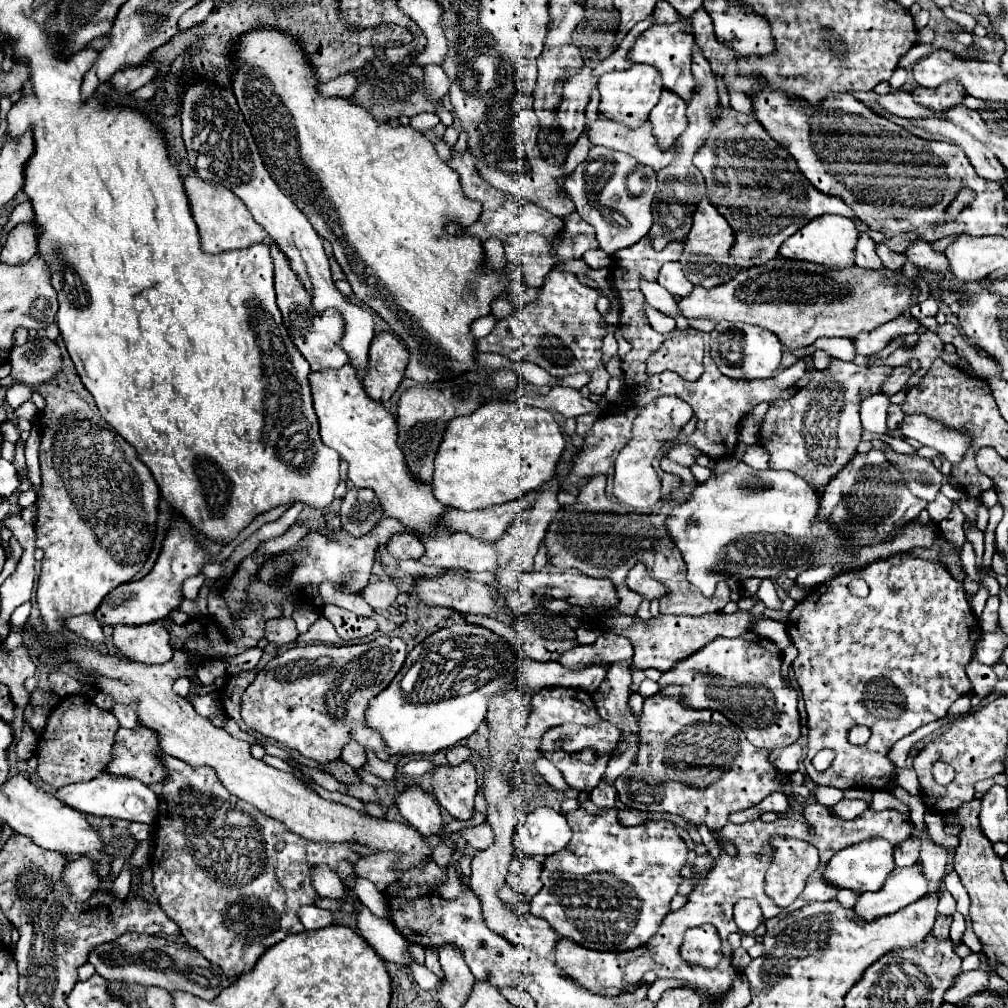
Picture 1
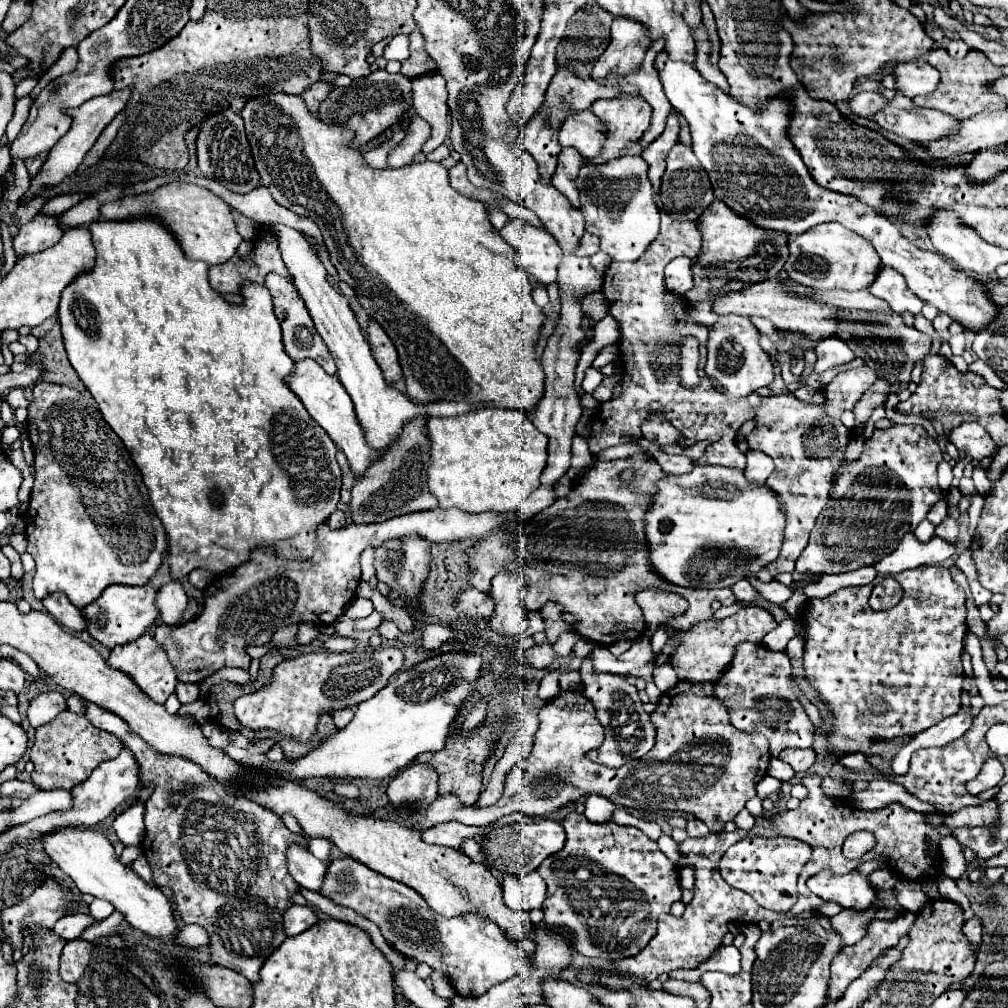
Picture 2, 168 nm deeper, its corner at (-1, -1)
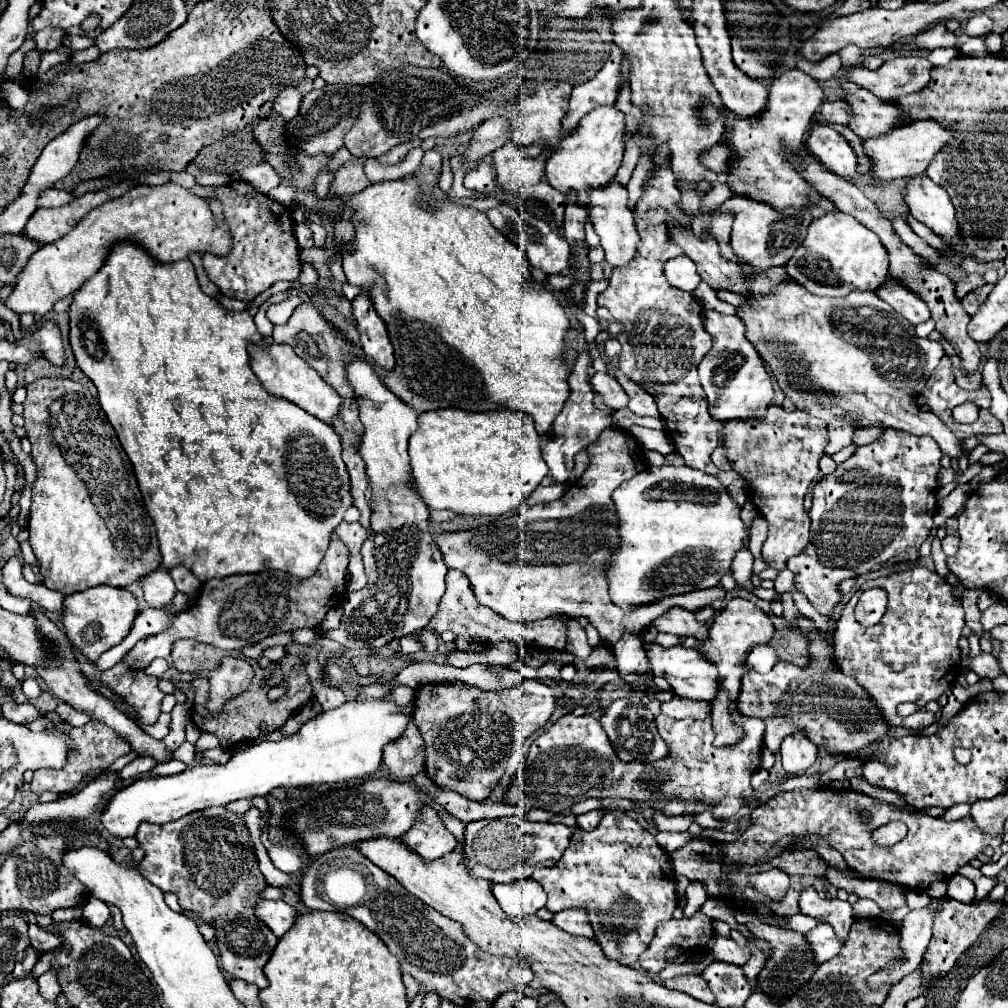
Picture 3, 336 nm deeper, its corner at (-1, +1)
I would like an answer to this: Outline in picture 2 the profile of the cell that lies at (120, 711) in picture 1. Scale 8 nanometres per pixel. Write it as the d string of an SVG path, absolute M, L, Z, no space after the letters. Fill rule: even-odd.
M84 701L84 717L94 727L118 737L122 745L132 751L140 769L140 781L144 785L150 781L154 783L154 793L146 801L144 811L146 837L140 845L144 857L152 867L154 885L172 889L176 909L184 923L196 923L210 933L210 949L214 963L238 971L250 983L258 983L260 981L258 971L262 963L286 939L282 927L282 913L292 905L290 895L298 891L298 883L290 877L286 869L284 851L288 849L290 843L306 845L306 839L302 835L290 833L276 813L264 809L262 805L250 801L248 797L230 795L230 791L222 791L222 785L208 773L204 773L202 767L198 767L196 763L184 757L164 755L156 751L146 741L138 739L138 735L134 735L130 727L126 727L126 721L118 719L118 715ZM172 791L186 791L178 807L170 807L168 803Z

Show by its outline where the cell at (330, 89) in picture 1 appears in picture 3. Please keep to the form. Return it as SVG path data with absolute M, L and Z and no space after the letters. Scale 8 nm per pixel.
M290 87L290 89L284 89L276 103L274 103L274 113L280 113L284 115L284 119L294 119L298 115L298 109L300 109L300 103L302 103L302 97L304 93L296 87Z

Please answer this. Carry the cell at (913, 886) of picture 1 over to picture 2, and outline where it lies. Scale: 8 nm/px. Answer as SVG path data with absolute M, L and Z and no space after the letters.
M872 905L868 911L862 911L858 915L854 915L854 911L840 911L838 915L830 917L830 925L842 937L842 947L854 945L866 935L866 923L872 921L876 909L878 905Z

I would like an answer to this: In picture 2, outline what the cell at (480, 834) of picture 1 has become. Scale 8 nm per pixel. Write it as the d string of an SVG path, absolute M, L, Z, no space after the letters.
M450 821L450 823L440 823L432 829L422 831L422 841L428 845L446 845L446 847L460 849L460 843L464 839L480 837L482 831L484 827L466 827L458 821Z

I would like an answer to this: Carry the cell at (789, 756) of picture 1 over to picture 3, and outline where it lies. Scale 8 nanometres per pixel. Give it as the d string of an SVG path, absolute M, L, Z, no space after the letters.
M794 733L786 737L780 747L784 771L790 775L806 773L814 765L816 755L818 755L818 749L806 739L804 733Z

